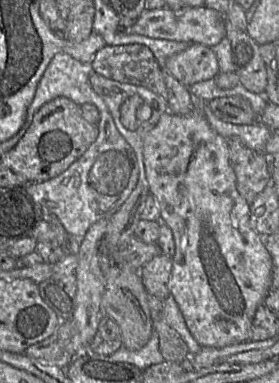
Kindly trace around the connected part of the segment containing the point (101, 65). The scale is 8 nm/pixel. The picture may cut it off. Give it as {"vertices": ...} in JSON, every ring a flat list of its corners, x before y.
{"vertices":[[105,45,89,64,102,77,147,88,166,99,164,70,144,45]]}

